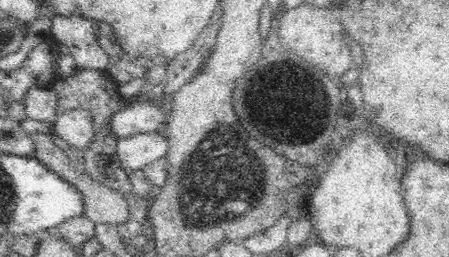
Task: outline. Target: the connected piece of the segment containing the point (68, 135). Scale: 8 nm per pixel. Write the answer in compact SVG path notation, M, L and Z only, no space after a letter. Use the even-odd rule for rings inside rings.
M82 108L65 110L58 115L54 132L66 140L69 146L87 148L95 136L93 116L88 110Z

